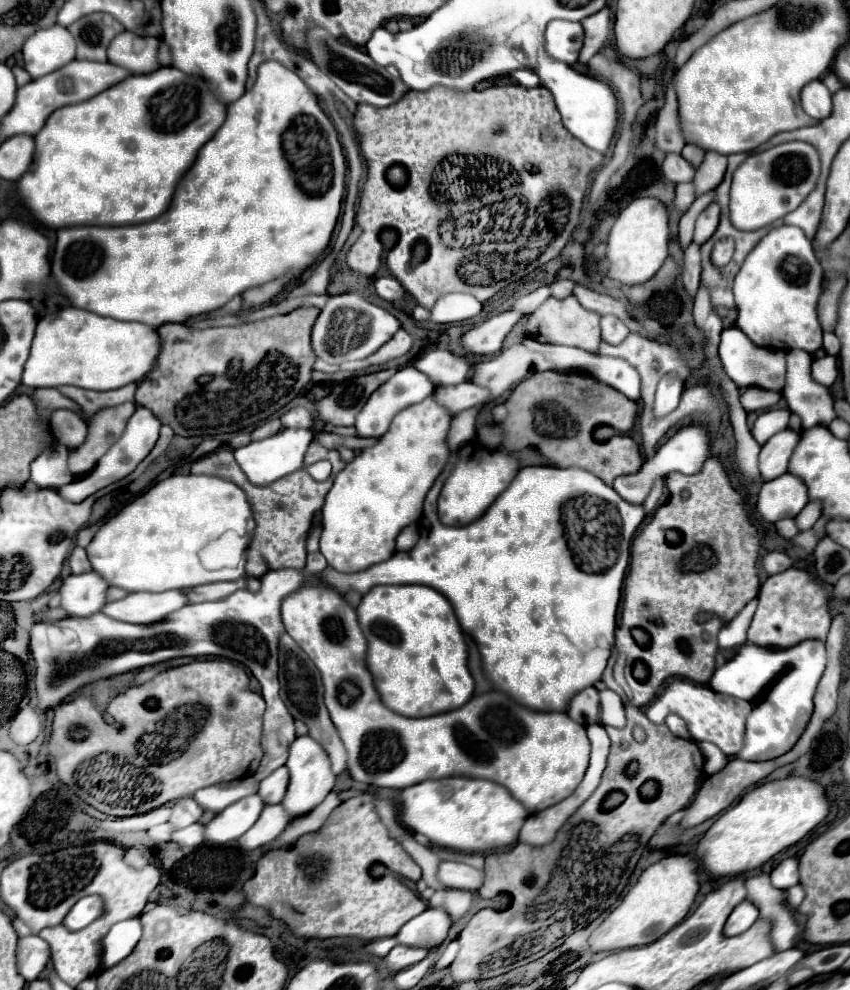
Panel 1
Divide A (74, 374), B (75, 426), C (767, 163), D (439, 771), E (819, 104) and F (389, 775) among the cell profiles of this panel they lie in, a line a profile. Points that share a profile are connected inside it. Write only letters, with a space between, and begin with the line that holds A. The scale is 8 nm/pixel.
A
B
C
D F
E

